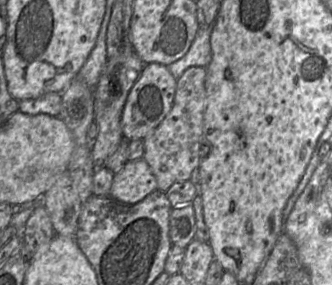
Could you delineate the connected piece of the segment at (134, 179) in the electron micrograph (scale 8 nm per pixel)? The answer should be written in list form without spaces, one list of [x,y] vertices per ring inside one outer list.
[[[144,158],[128,161],[113,176],[110,197],[124,204],[136,204],[157,189],[156,178]]]

